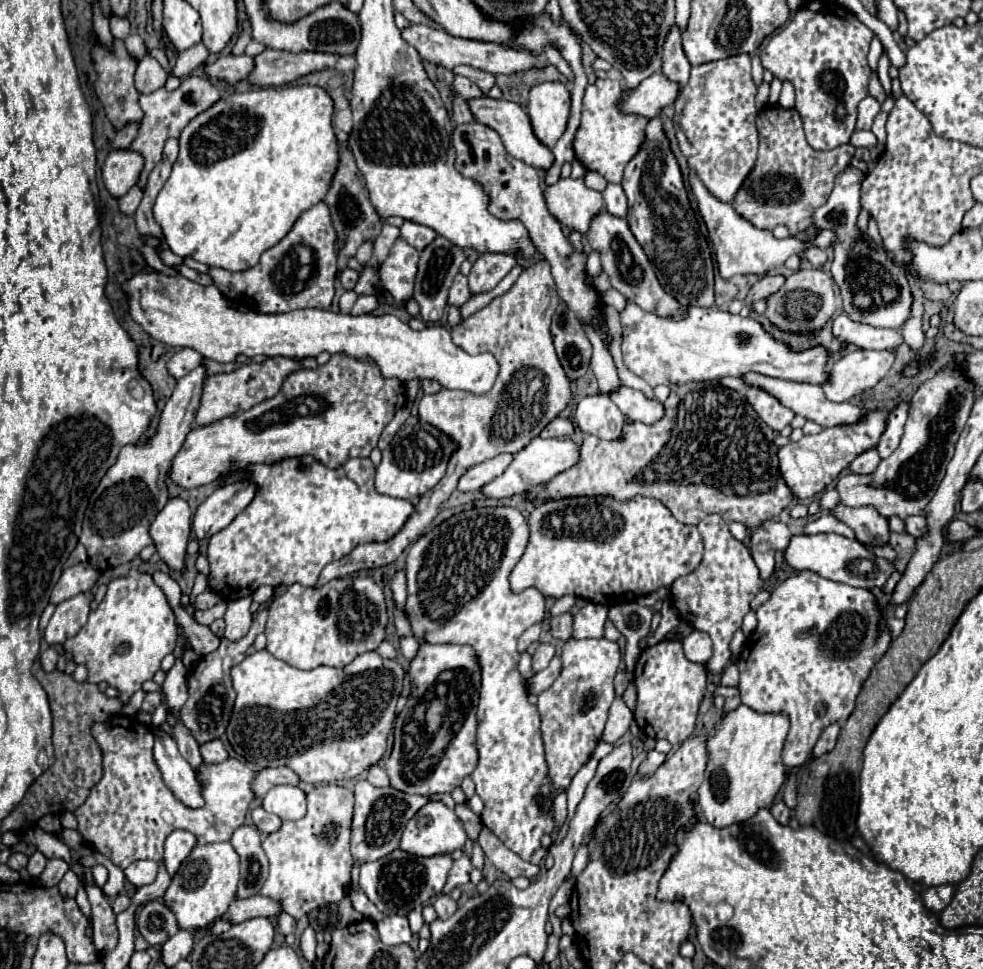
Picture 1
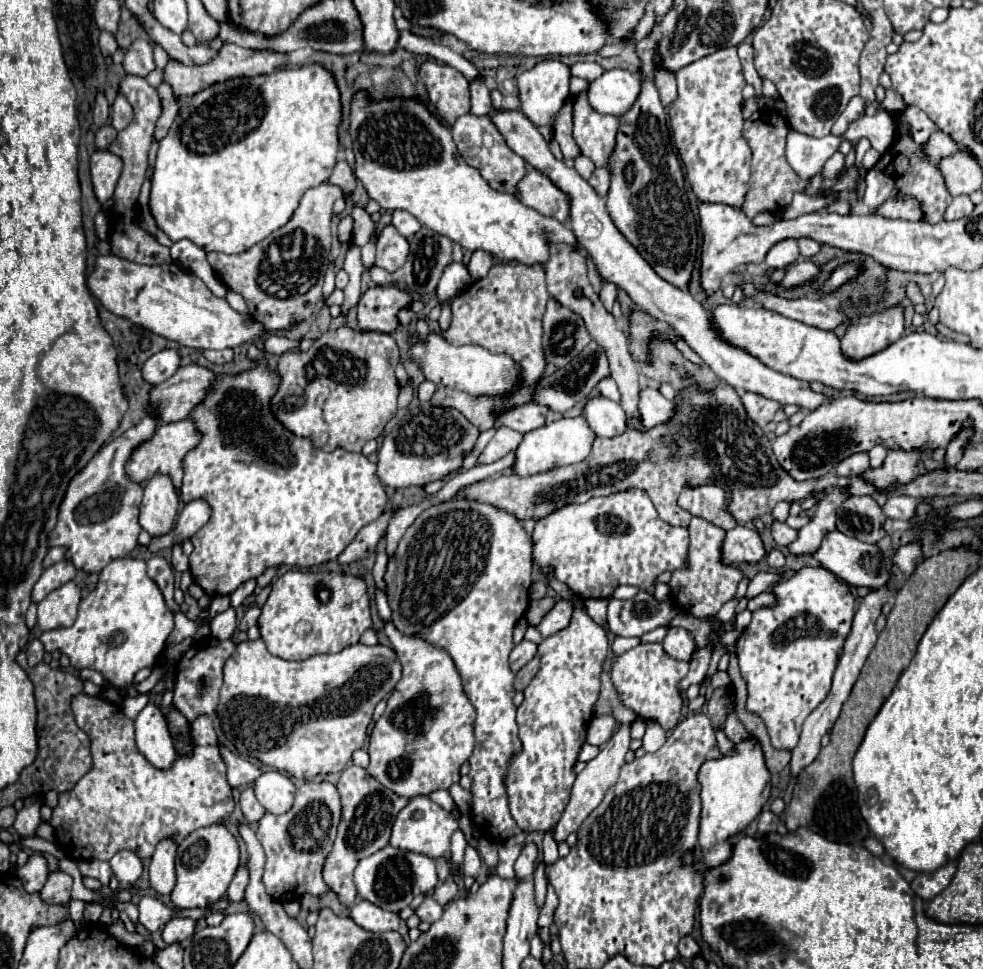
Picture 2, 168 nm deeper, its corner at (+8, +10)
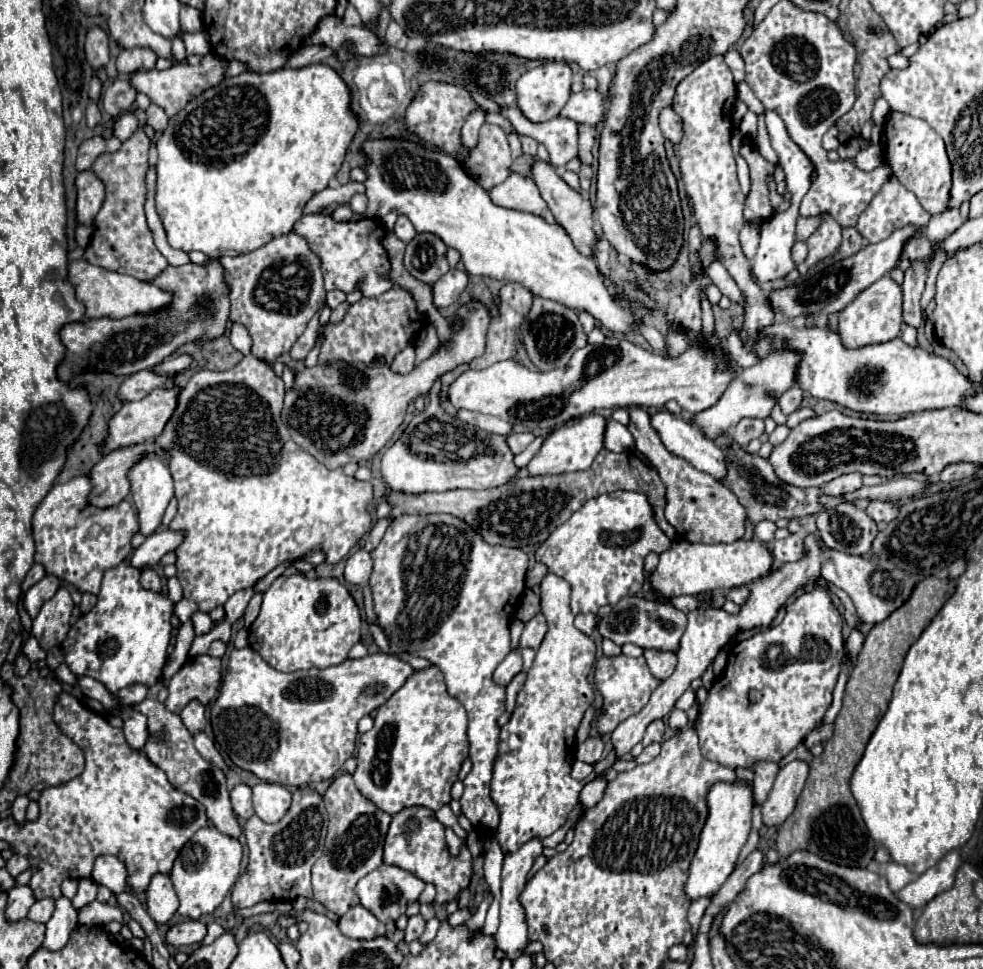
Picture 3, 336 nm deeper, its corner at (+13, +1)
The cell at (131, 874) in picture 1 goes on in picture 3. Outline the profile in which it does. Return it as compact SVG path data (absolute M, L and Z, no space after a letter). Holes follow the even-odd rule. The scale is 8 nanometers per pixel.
M98 855L94 859L92 879L106 885L112 893L122 893L126 889L126 867L114 855Z

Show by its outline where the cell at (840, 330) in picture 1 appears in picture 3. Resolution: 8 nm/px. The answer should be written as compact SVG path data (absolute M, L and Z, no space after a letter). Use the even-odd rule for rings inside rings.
M714 259L714 261L708 265L706 273L708 273L710 281L722 291L722 295L730 297L732 303L740 303L740 305L744 303L744 301L742 301L742 291L738 289L738 285L734 283L734 279L730 277L730 273L726 271L726 267L724 267L718 259Z

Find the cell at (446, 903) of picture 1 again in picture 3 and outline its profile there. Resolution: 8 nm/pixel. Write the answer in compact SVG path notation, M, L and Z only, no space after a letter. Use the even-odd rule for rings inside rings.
M414 915L408 919L408 925L404 929L404 943L408 945L410 941L414 939L420 939L420 935L424 933L424 927L426 927L426 921L422 919L422 915Z

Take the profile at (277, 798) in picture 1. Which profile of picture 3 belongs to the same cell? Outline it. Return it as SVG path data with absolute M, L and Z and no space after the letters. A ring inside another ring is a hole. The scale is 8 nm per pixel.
M258 783L252 787L256 815L266 823L276 823L290 809L290 791L278 783Z

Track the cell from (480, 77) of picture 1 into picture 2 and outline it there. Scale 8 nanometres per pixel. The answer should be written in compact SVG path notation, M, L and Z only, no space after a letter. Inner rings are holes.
M477 76L469 84L471 84L471 114L475 114L475 116L487 116L493 110L493 106L491 106L489 88L485 86L483 76Z

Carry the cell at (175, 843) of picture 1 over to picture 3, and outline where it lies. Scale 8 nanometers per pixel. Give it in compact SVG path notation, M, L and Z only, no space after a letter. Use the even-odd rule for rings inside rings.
M162 873L152 877L152 883L146 891L146 899L148 899L148 915L158 925L166 925L172 919L172 915L178 911L178 905L180 905L170 877Z

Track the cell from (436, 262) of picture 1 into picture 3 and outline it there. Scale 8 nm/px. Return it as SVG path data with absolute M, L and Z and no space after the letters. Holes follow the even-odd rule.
M418 233L408 245L404 255L406 269L424 283L436 283L444 273L448 273L446 245L434 233Z

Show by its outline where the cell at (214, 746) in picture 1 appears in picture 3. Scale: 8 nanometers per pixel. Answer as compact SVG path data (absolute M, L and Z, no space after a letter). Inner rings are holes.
M192 699L180 711L180 717L182 717L182 723L188 727L188 731L194 735L194 733L202 731L204 725L206 725L206 707L198 699Z

